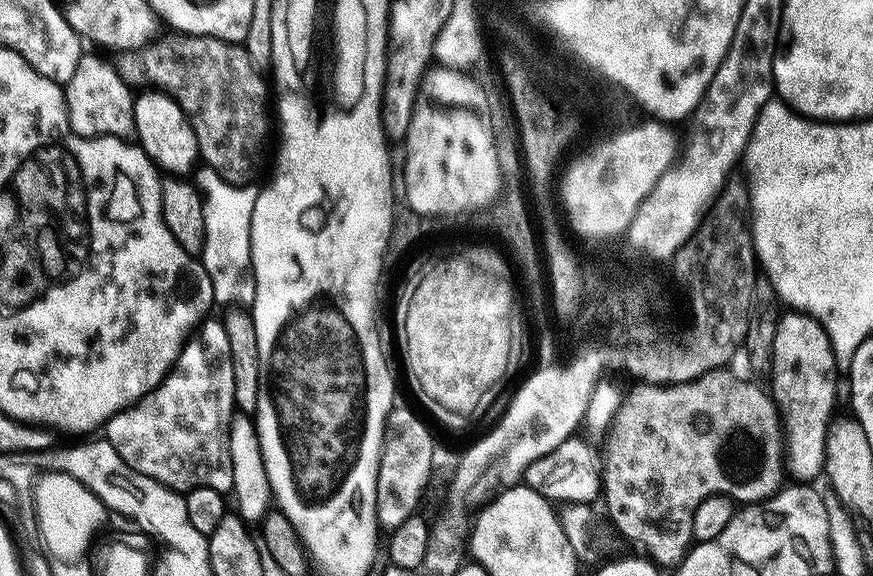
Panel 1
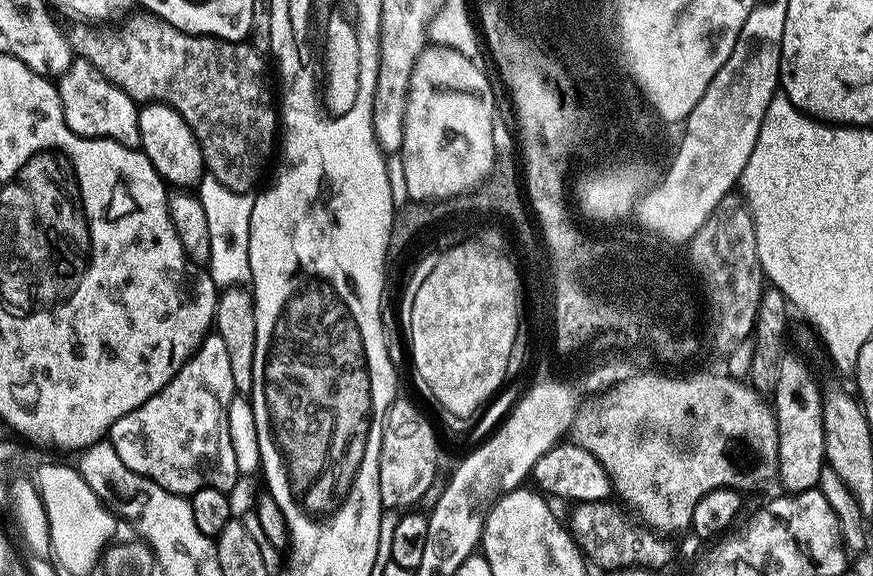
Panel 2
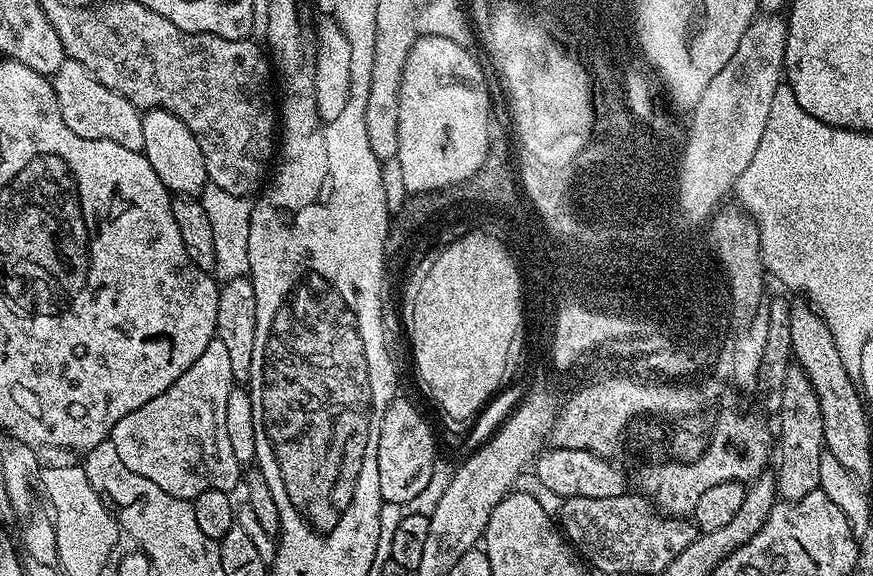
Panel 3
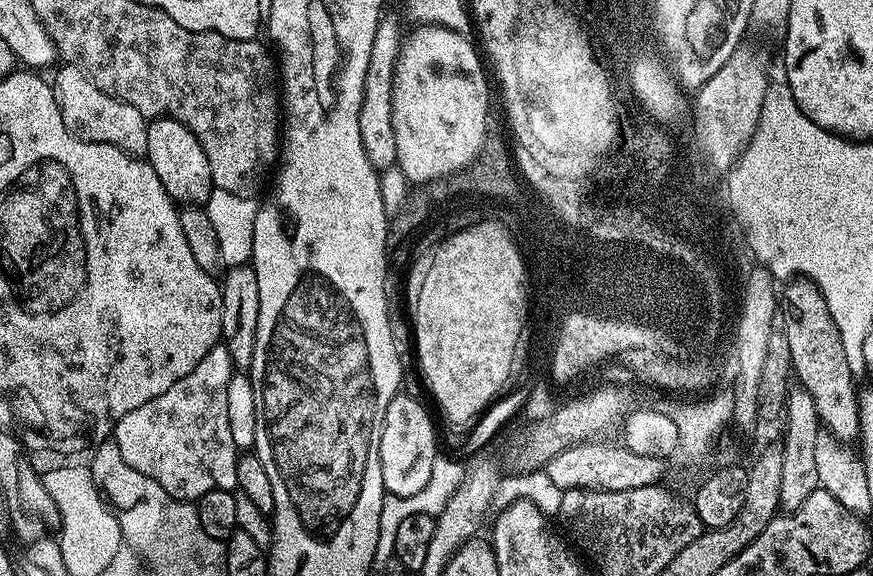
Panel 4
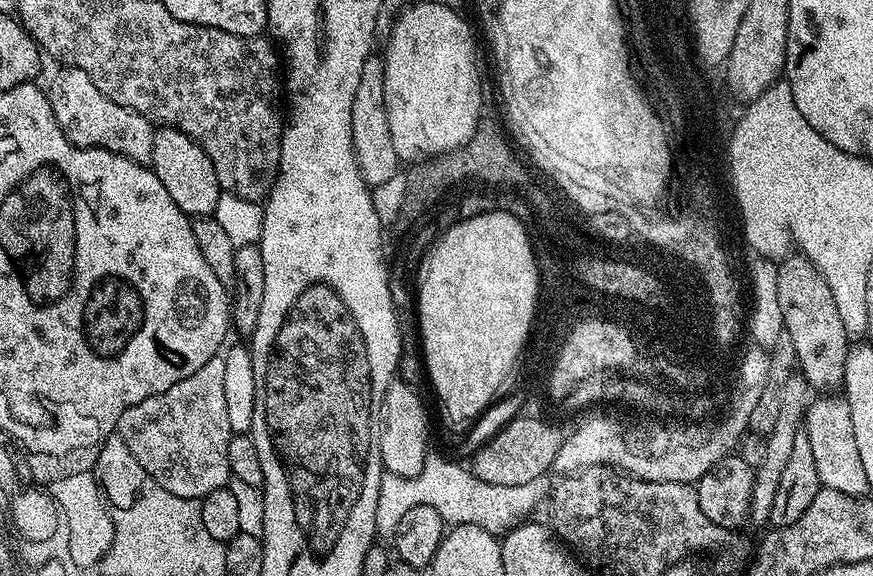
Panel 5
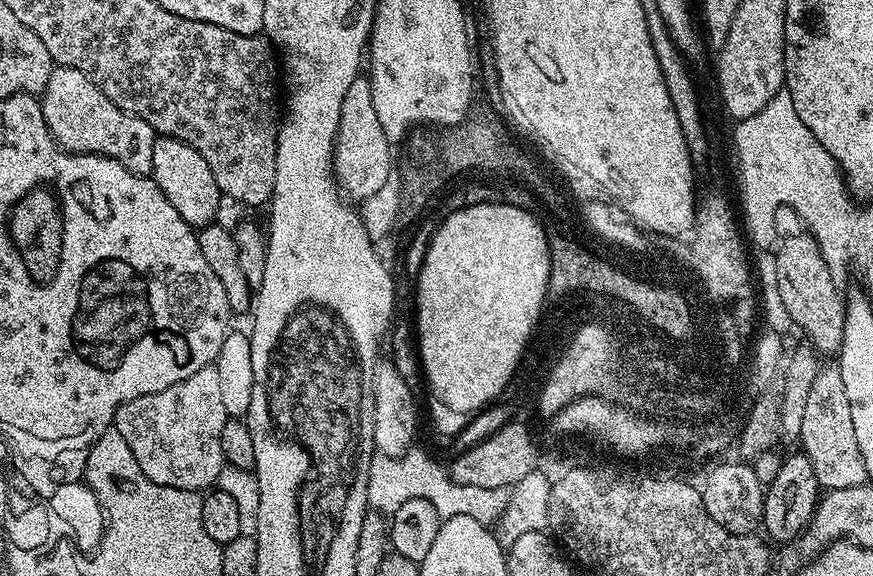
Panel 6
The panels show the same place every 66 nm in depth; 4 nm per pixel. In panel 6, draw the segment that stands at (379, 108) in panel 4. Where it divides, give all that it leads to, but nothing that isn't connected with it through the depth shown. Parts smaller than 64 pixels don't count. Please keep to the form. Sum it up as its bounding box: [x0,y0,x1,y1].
[332,74,394,202]

